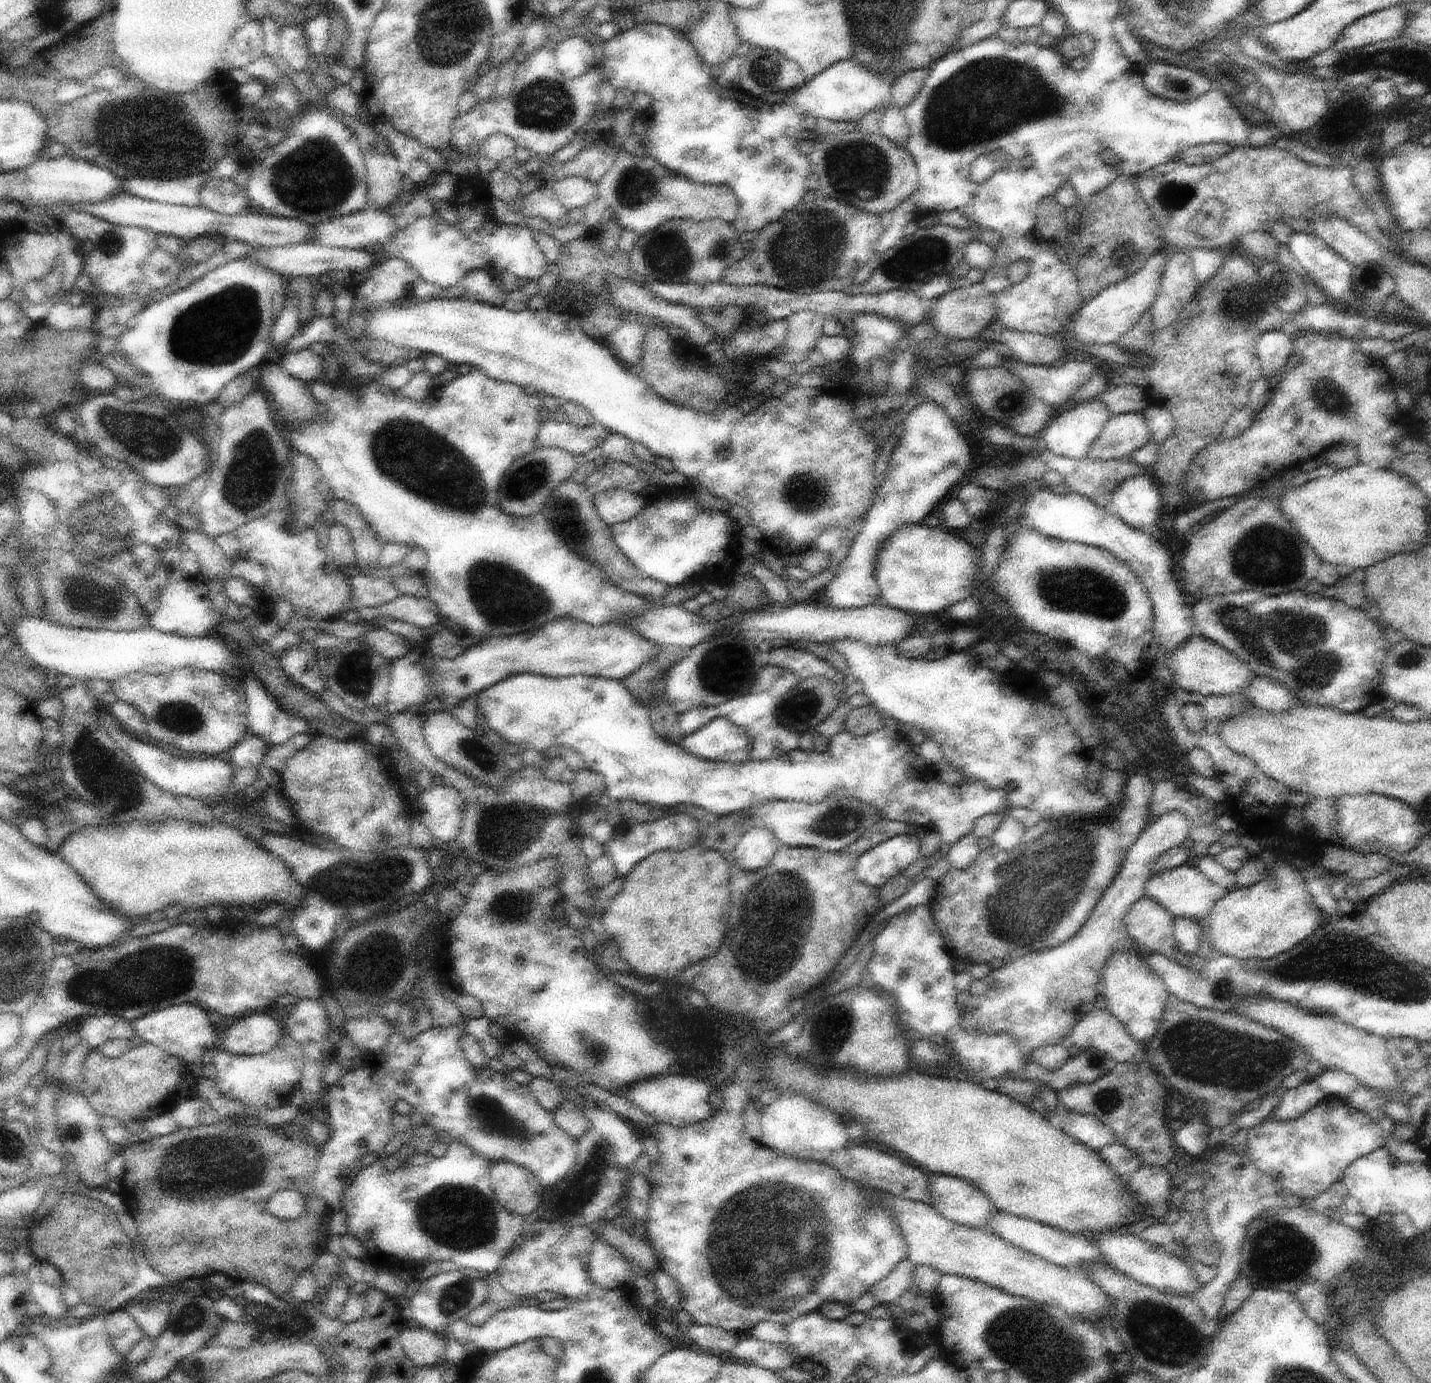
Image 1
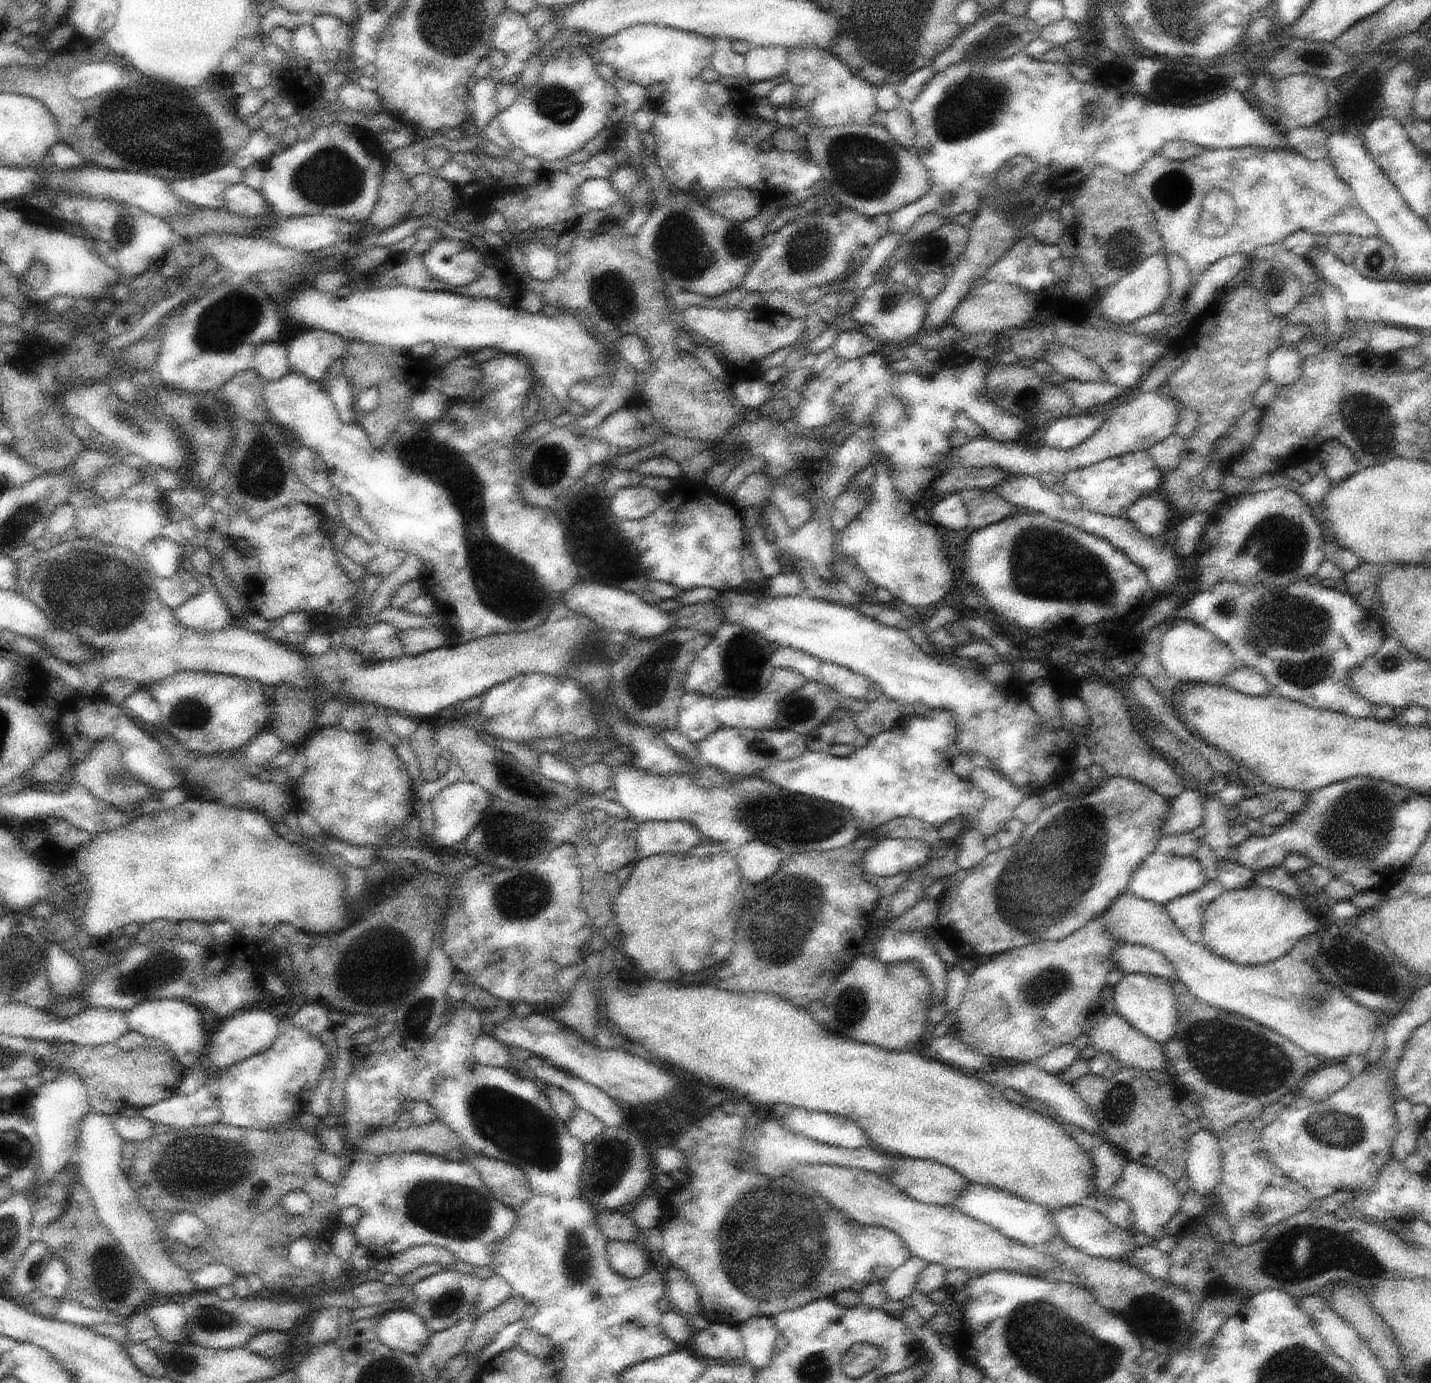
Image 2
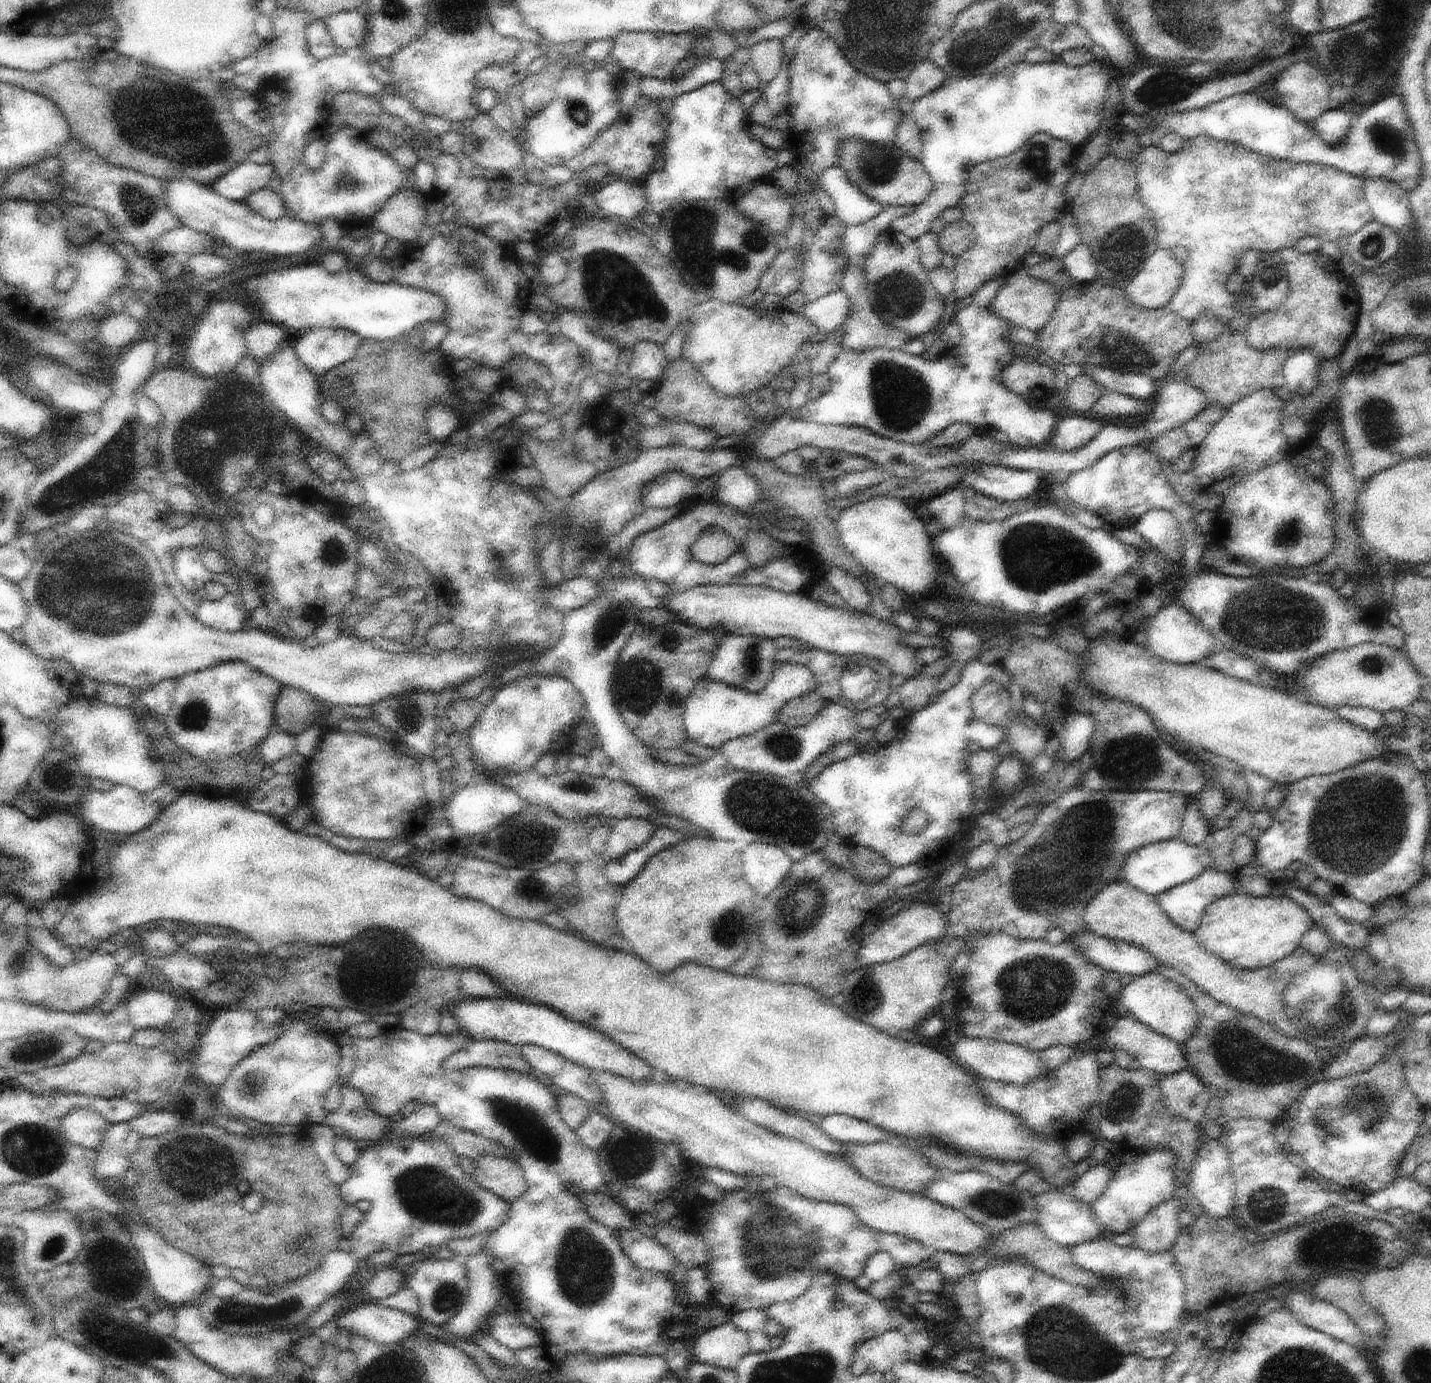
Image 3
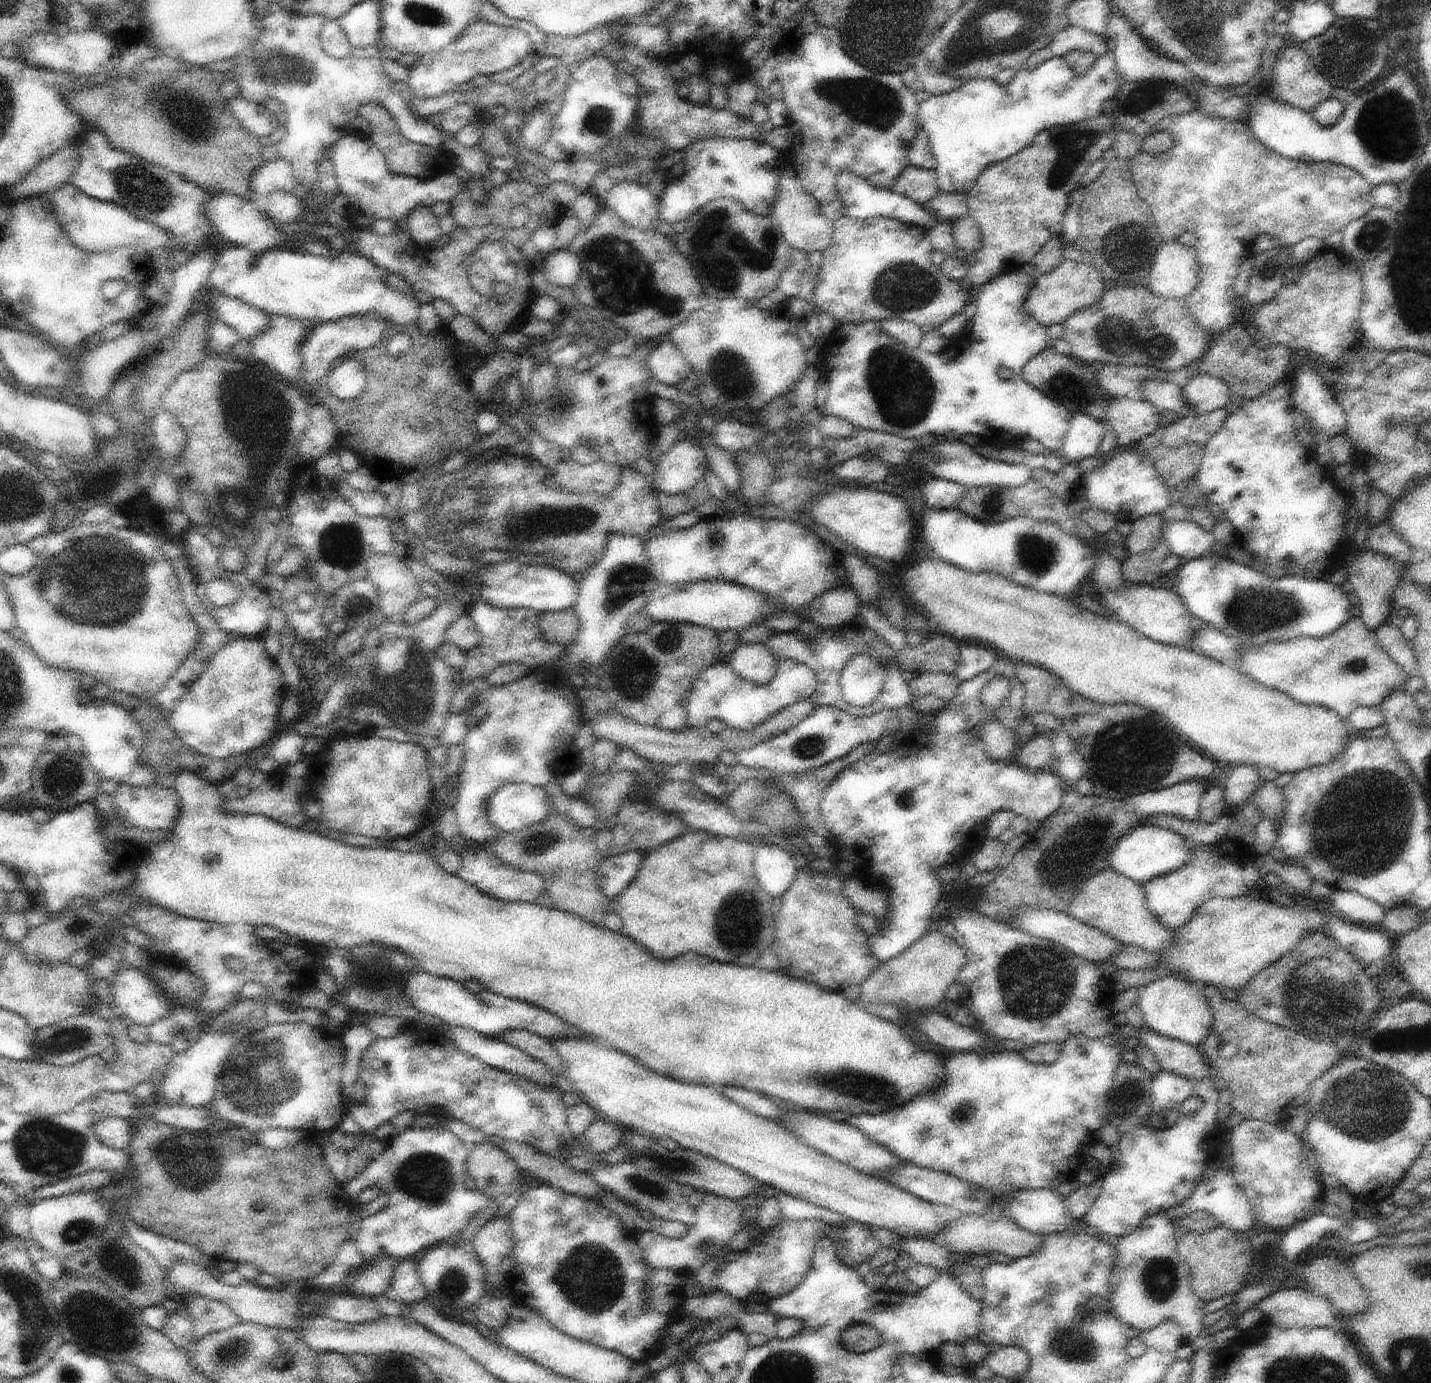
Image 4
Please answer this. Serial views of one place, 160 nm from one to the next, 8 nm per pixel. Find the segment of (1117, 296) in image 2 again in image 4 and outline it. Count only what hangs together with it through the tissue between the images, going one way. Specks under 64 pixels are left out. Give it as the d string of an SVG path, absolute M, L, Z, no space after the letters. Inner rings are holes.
M1179 240L1164 241L1154 257L1153 267L1145 282L1146 286L1158 296L1187 299L1201 281L1201 268L1196 247L1186 246Z

